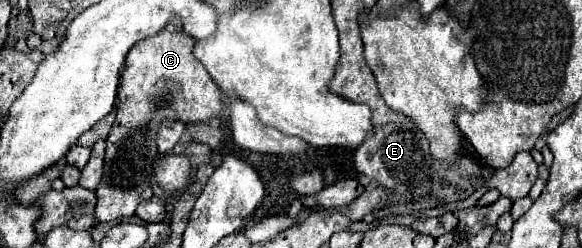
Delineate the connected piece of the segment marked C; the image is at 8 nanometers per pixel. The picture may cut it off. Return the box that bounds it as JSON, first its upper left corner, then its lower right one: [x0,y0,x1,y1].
[95,18,223,222]

